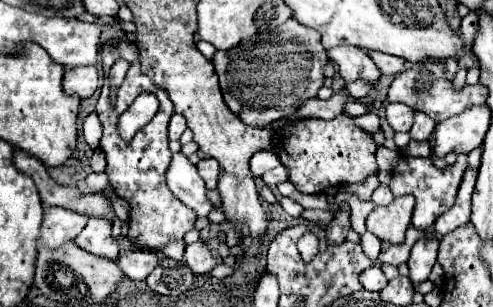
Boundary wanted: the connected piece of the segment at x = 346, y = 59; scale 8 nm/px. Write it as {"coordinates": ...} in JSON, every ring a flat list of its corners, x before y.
{"coordinates":[[340,45,328,51,330,59,336,63,338,73,344,81,356,81,362,79,370,87,376,87,380,81,380,69,374,65,374,61,358,47,350,45]]}

